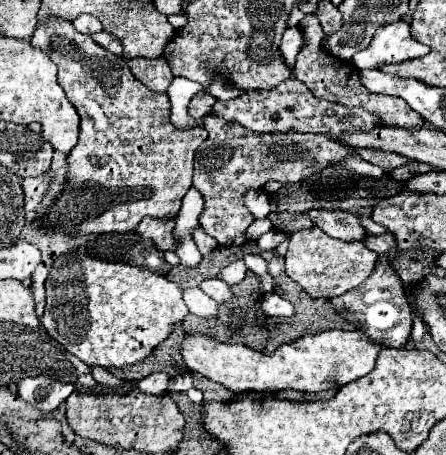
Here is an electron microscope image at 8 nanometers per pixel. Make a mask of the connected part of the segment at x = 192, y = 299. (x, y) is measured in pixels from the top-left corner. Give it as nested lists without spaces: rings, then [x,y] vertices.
[[[199,287],[195,289],[185,289],[183,291],[183,301],[189,307],[189,311],[197,317],[215,317],[217,315],[217,301],[213,301],[209,295],[205,295]]]

